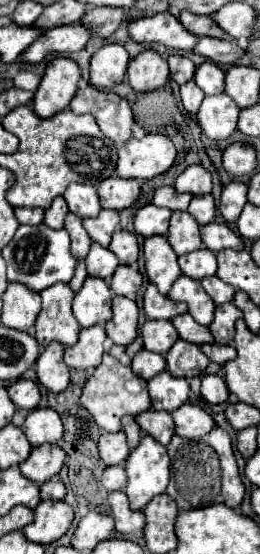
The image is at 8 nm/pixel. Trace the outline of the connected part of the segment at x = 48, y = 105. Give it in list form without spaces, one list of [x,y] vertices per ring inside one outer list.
[[[56,57],[46,65],[40,87],[34,93],[34,113],[42,119],[66,109],[78,89],[80,67],[66,57]]]

